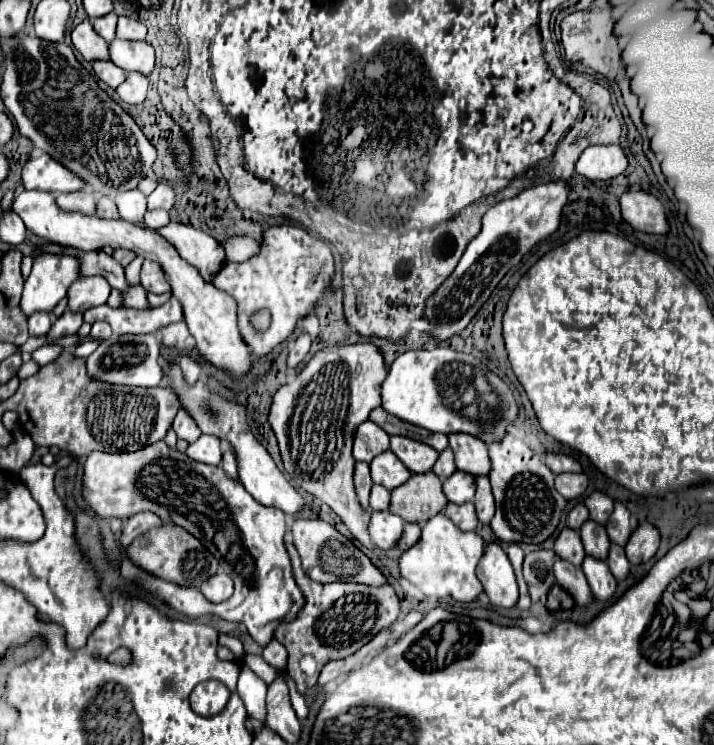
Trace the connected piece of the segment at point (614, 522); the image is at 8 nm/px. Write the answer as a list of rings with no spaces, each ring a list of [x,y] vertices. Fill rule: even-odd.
[[[615,502],[615,510],[613,510],[609,522],[605,524],[605,530],[611,538],[611,542],[617,542],[619,546],[625,546],[625,542],[629,540],[629,536],[631,536],[629,510],[621,502]]]

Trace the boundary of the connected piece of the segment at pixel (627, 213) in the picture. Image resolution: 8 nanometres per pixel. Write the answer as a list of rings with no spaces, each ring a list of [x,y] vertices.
[[[627,190],[619,196],[623,218],[641,232],[665,234],[669,230],[663,204],[643,190]]]

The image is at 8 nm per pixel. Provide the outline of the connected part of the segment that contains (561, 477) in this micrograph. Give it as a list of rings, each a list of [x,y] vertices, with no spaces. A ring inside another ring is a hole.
[[[557,474],[555,476],[555,490],[567,498],[579,498],[587,488],[587,476],[585,474]]]

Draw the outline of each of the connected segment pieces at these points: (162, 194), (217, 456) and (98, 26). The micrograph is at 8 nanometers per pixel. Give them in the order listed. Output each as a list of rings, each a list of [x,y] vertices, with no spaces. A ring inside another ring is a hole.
[[[159,182],[159,186],[147,196],[147,210],[157,210],[157,208],[171,210],[173,204],[175,204],[175,190],[165,182]]]
[[[201,436],[197,442],[189,444],[185,454],[195,460],[195,462],[203,462],[209,466],[219,466],[221,464],[221,448],[219,448],[219,438],[213,436]]]
[[[111,12],[111,14],[105,14],[101,18],[93,18],[91,20],[93,28],[97,30],[99,36],[103,36],[107,42],[111,42],[115,38],[115,24],[117,24],[117,14]]]

